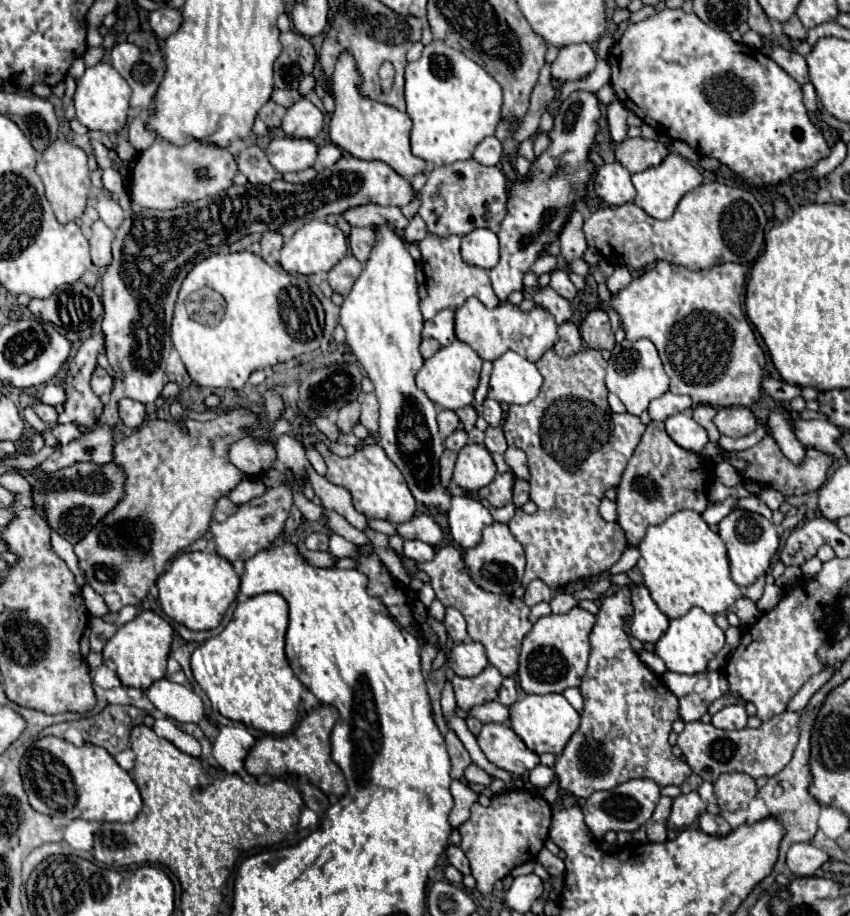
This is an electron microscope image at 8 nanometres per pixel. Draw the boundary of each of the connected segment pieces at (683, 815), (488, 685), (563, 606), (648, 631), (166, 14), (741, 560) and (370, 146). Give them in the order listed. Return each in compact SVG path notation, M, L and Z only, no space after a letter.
M690 792L690 794L680 794L678 798L674 798L672 804L672 814L668 818L668 830L682 830L688 828L694 820L698 820L698 816L706 810L704 802L700 800L698 792Z
M488 666L478 676L472 676L472 678L452 676L450 682L454 686L456 704L462 710L470 712L474 706L482 706L498 698L498 688L502 686L502 674L494 666Z
M566 592L554 594L554 598L552 598L552 602L550 602L550 608L552 608L554 614L564 614L564 612L568 612L568 610L574 608L574 606L578 606L576 598L574 598L572 594L566 594Z
M616 574L610 577L610 582L616 585L628 584L632 588L632 606L634 606L634 616L632 616L632 626L630 634L642 642L652 642L656 644L660 636L668 630L668 616L660 612L656 602L652 600L650 592L646 586L632 586L626 574Z
M160 8L150 12L150 26L154 34L162 40L166 40L170 34L178 32L182 26L182 12L176 8Z
M736 508L734 512L730 512L730 516L726 516L718 524L718 528L720 528L718 534L724 540L726 550L728 550L732 580L742 588L754 584L756 578L766 574L766 570L770 568L770 560L778 550L780 540L778 540L778 534L776 534L776 526L760 514L752 514L752 512Z
M344 50L338 56L338 62L332 72L332 96L336 102L336 110L330 120L332 142L338 144L342 150L350 152L354 158L382 160L404 178L412 178L414 174L424 172L428 164L424 160L418 160L410 152L410 130L412 130L410 116L388 104L362 96L360 84L362 84L362 78L354 62L354 56L350 50Z

